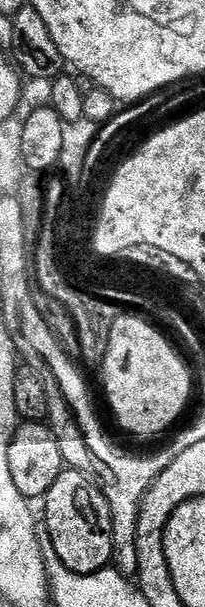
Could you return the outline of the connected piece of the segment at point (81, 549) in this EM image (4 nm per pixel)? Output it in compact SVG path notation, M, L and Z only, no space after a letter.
M70 468L64 469L63 474L57 476L57 484L49 488L45 505L49 536L65 568L78 574L95 574L112 565L113 516L110 514L110 504L103 495L102 487L93 477Z

